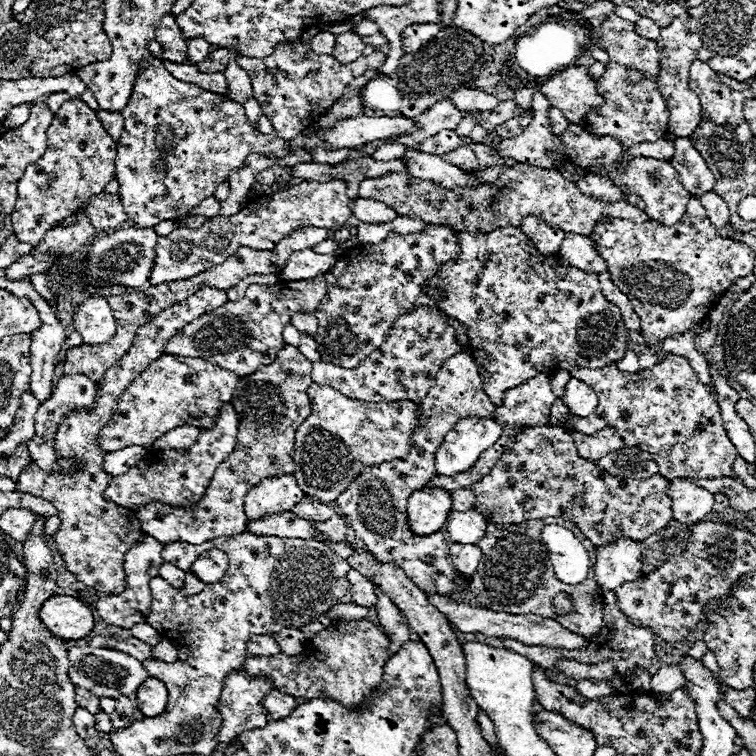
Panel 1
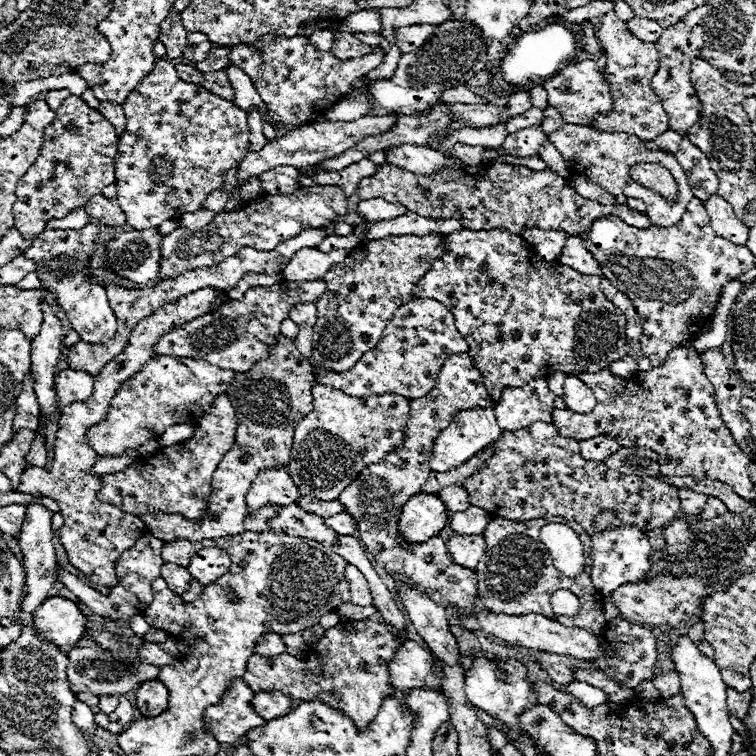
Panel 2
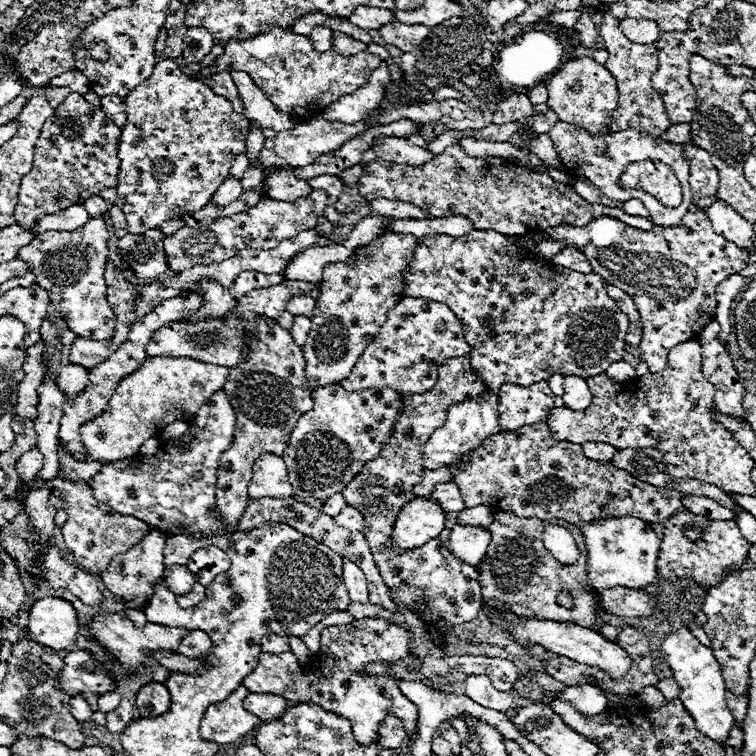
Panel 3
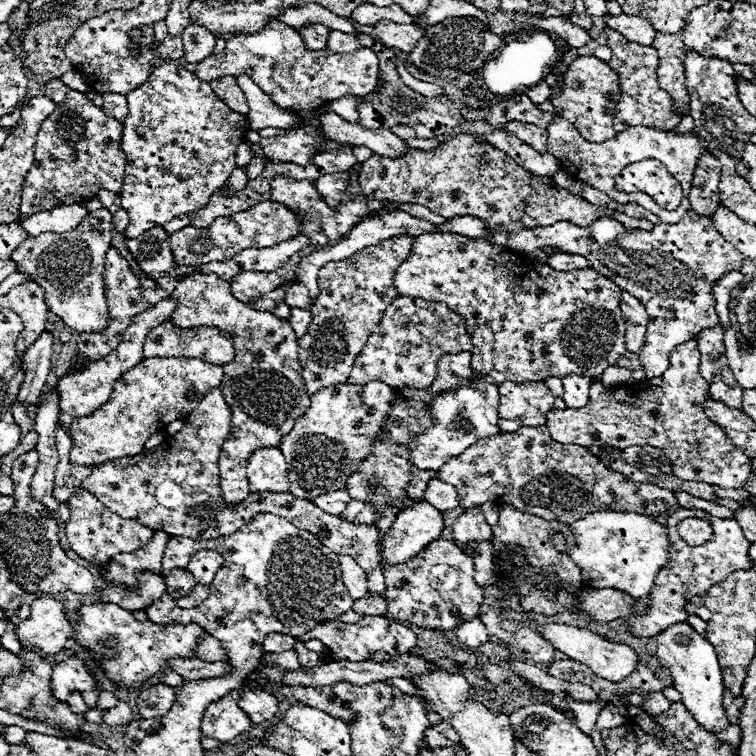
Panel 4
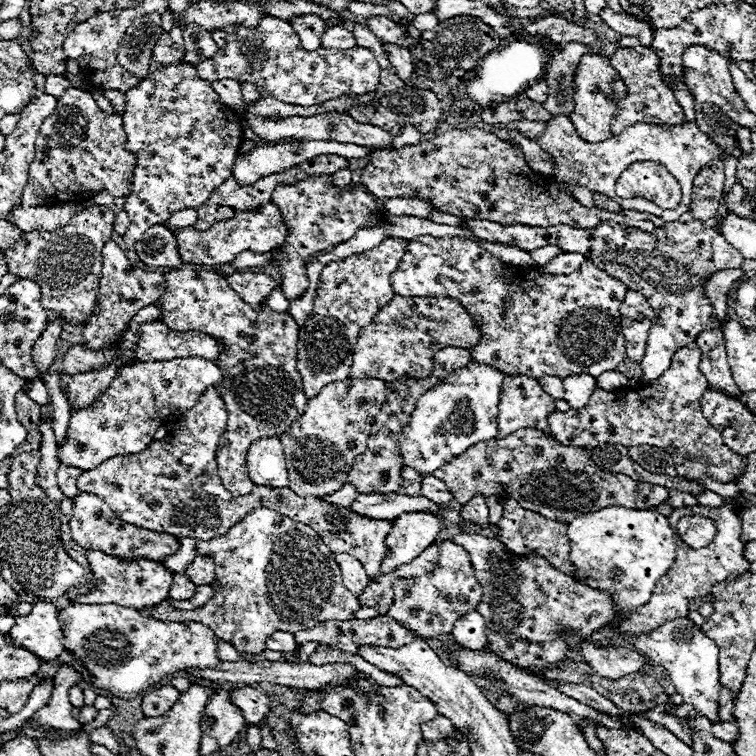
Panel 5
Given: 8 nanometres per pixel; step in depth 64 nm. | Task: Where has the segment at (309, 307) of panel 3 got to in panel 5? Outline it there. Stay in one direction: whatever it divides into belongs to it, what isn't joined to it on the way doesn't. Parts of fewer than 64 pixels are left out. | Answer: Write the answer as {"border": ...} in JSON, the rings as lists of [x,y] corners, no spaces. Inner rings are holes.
{"border":[[[310,176],[298,184],[278,184],[272,202],[280,208],[282,218],[288,224],[288,238],[286,244],[278,248],[274,262],[282,274],[282,292],[286,298],[298,298],[308,288],[306,276],[306,258],[316,252],[330,250],[342,240],[350,240],[358,228],[378,226],[386,220],[384,208],[378,204],[376,196],[368,194],[362,184],[358,186],[344,186],[338,188],[332,184],[328,176]]]}

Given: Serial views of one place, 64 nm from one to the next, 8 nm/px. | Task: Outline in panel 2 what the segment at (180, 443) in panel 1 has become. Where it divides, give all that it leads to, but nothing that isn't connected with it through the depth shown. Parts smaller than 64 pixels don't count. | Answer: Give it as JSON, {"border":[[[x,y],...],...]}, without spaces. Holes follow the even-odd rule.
{"border":[[[176,424],[166,428],[166,432],[160,436],[160,446],[172,446],[178,442],[184,442],[188,438],[192,438],[194,428],[190,424]]]}

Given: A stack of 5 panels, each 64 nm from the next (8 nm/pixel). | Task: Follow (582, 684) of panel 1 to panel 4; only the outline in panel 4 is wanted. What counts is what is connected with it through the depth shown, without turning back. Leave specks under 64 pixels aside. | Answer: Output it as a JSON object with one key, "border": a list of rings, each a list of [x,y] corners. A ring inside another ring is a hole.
{"border":[[[566,696],[566,700],[568,700],[568,704],[572,706],[572,710],[574,710],[574,714],[576,714],[576,724],[578,724],[578,728],[580,728],[582,732],[586,732],[586,734],[592,734],[594,728],[596,728],[598,714],[600,714],[600,710],[602,710],[604,706],[600,706],[600,704],[582,704],[582,702],[576,702],[576,700],[570,698],[570,696]]]}

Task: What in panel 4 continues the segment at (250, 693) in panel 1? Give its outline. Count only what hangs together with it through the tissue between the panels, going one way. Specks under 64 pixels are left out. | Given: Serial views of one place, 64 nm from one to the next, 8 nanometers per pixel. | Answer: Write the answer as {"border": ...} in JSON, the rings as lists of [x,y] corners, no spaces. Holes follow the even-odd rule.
{"border":[[[240,690],[226,694],[224,698],[208,704],[202,718],[202,748],[206,752],[234,740],[238,734],[248,732],[252,722],[246,712],[238,706]]]}

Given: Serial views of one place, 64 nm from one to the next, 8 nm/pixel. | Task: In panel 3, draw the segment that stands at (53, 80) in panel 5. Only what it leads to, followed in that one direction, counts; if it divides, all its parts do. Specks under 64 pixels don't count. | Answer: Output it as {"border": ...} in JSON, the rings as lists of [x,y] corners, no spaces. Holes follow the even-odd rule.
{"border":[[[50,86],[50,88],[44,90],[44,96],[46,96],[46,100],[50,100],[50,106],[52,106],[52,108],[58,108],[60,102],[62,102],[68,94],[70,94],[70,90],[68,90],[68,88],[62,88],[62,86]]]}

